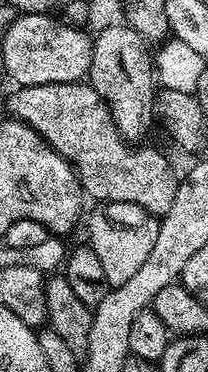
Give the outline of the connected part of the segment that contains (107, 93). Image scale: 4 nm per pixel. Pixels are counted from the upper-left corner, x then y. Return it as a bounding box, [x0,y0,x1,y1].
[88,26,156,140]

